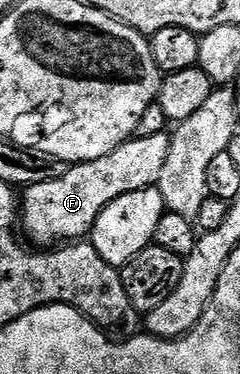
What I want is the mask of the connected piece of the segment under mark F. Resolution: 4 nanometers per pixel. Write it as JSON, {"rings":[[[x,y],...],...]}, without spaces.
{"rings":[[[168,131],[151,134],[151,138],[139,138],[134,135],[133,139],[111,150],[111,154],[103,154],[103,158],[70,166],[67,174],[63,174],[63,178],[51,178],[47,182],[28,185],[19,196],[19,224],[24,235],[37,246],[57,246],[62,242],[77,242],[88,237],[99,214],[111,202],[115,202],[115,198],[156,185],[159,173],[163,171],[163,165],[167,162],[169,138]]]}

